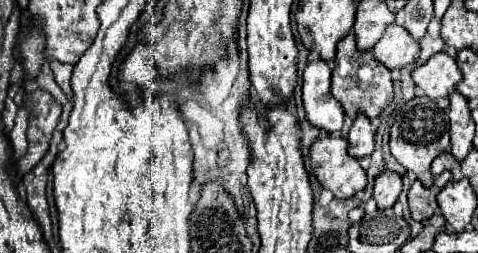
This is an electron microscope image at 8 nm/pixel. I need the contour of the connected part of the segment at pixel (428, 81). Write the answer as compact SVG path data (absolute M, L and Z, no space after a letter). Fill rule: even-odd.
M436 53L424 65L412 71L412 79L416 87L420 87L432 101L446 109L448 95L462 81L462 75L454 57L450 57L448 53Z

